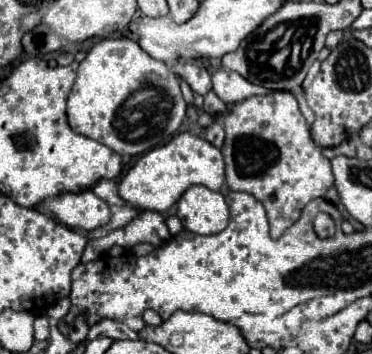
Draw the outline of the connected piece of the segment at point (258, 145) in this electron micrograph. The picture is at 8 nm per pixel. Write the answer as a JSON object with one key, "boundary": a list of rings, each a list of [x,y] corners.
{"boundary":[[[274,92],[266,96],[246,98],[244,102],[230,106],[222,122],[226,130],[226,140],[222,146],[222,154],[226,160],[226,184],[230,190],[248,192],[264,204],[270,222],[270,236],[278,238],[288,226],[292,226],[300,218],[300,210],[310,200],[324,196],[332,188],[334,176],[330,160],[324,156],[322,148],[314,144],[308,122],[290,92]]]}

